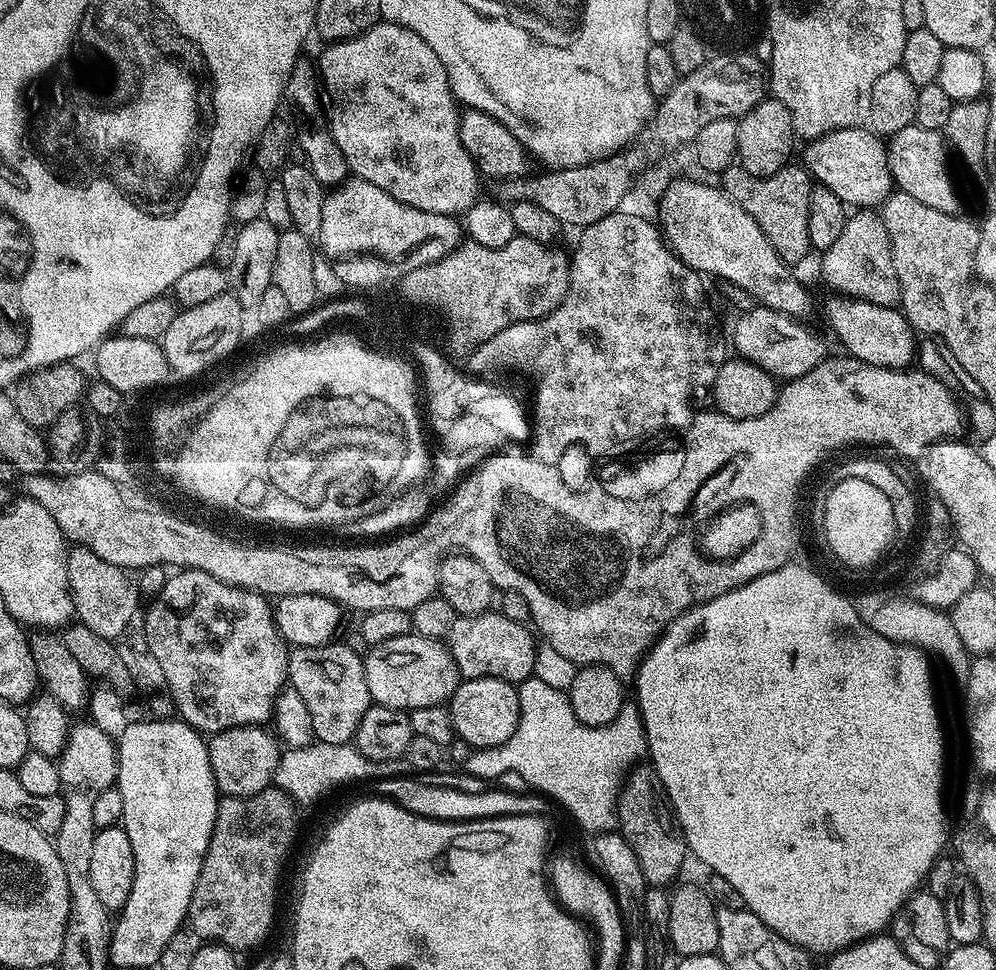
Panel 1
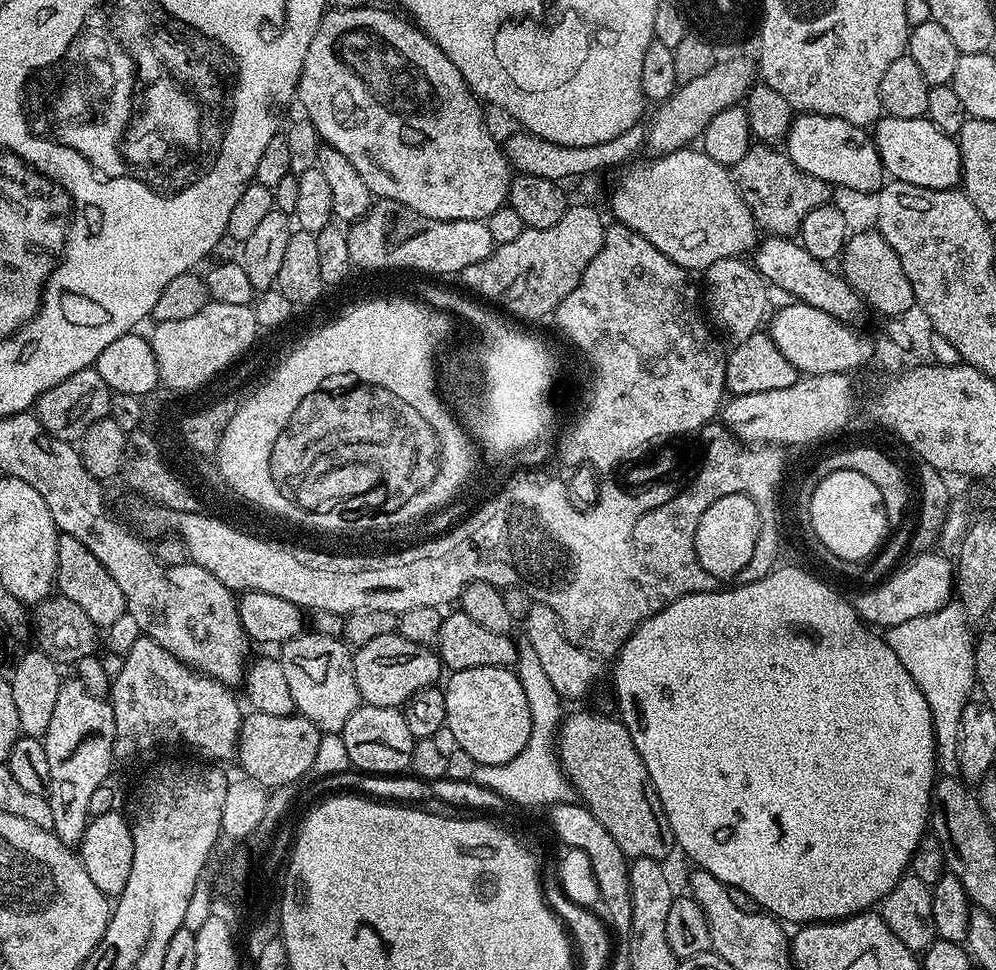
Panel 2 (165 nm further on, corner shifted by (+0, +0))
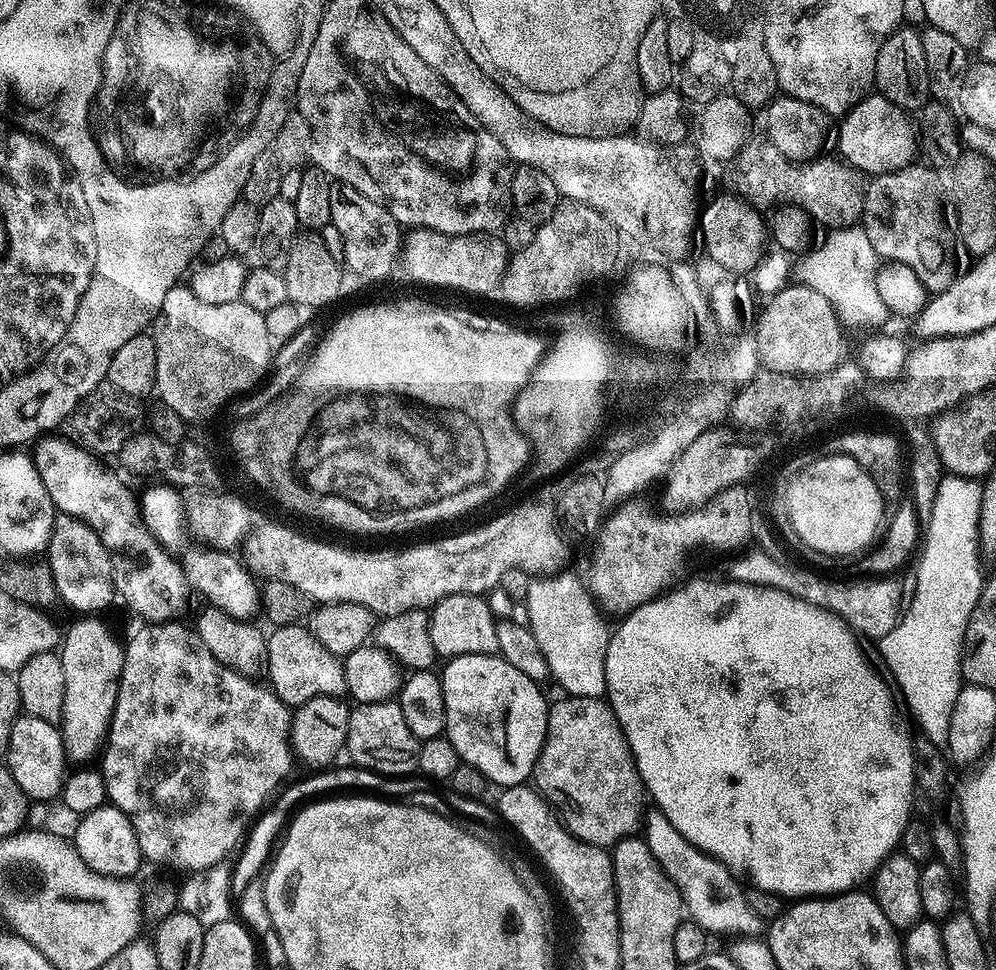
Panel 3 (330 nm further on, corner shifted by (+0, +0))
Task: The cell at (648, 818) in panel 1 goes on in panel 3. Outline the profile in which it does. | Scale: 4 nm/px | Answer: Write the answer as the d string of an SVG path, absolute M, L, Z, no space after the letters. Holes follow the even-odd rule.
M567 694L559 698L561 700L553 699L548 706L548 729L536 760L534 787L552 805L569 832L582 842L611 849L620 840L641 831L646 816L644 783L640 780L632 751L626 742L626 734L607 699Z

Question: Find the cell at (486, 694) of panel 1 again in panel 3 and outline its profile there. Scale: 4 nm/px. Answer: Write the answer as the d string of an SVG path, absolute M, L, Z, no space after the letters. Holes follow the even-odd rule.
M499 654L454 656L445 664L448 665L444 672L439 673L446 702L444 730L454 750L458 750L461 761L474 766L493 785L500 784L501 789L525 783L535 773L536 760L540 756L548 729L549 701L544 700L544 692L540 689L543 687L522 674L522 670L514 670L514 666L510 666L510 662L506 662Z

